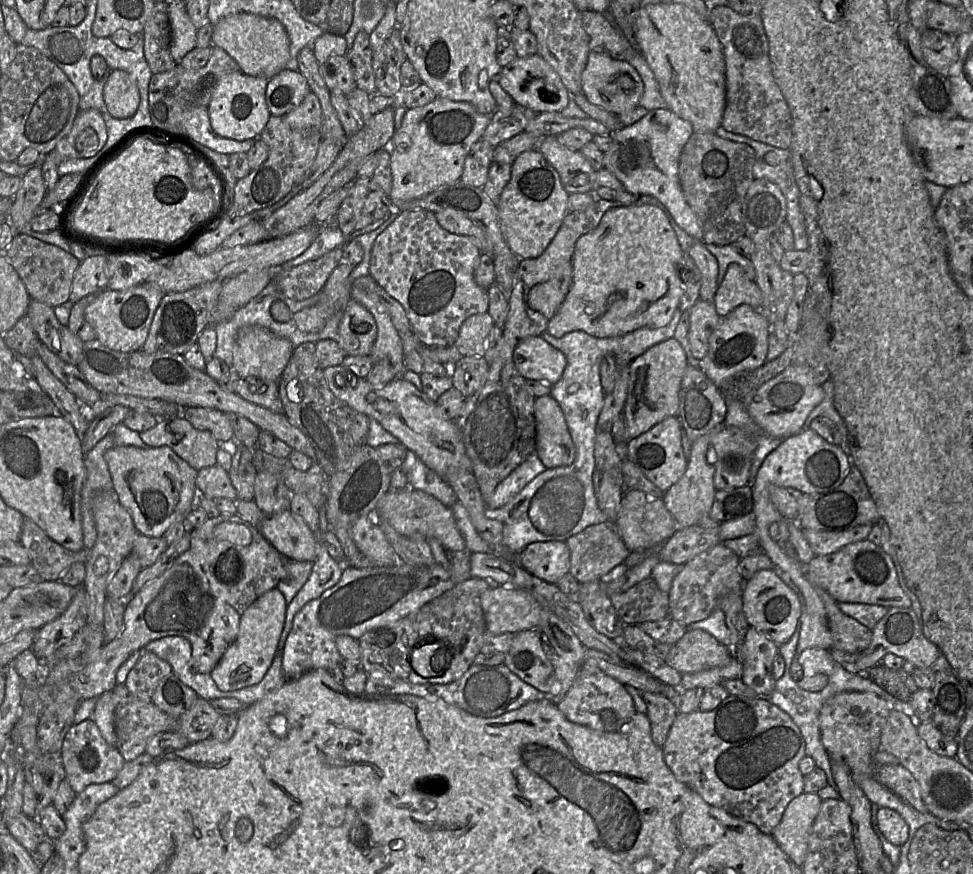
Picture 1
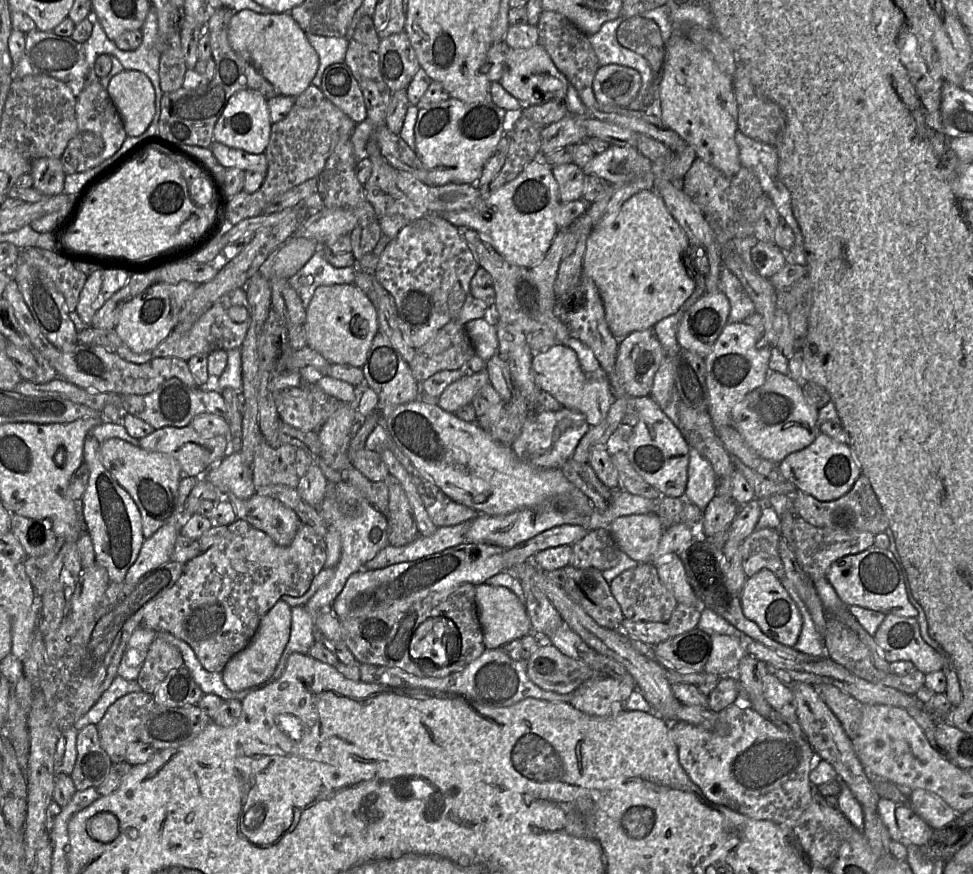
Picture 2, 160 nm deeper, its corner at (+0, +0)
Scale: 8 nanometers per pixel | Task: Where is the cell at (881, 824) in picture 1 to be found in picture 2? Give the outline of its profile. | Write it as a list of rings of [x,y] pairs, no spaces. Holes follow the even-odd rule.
[[[908,803],[896,807],[895,817],[905,845],[914,844],[920,847],[931,837],[934,829],[918,816]]]

